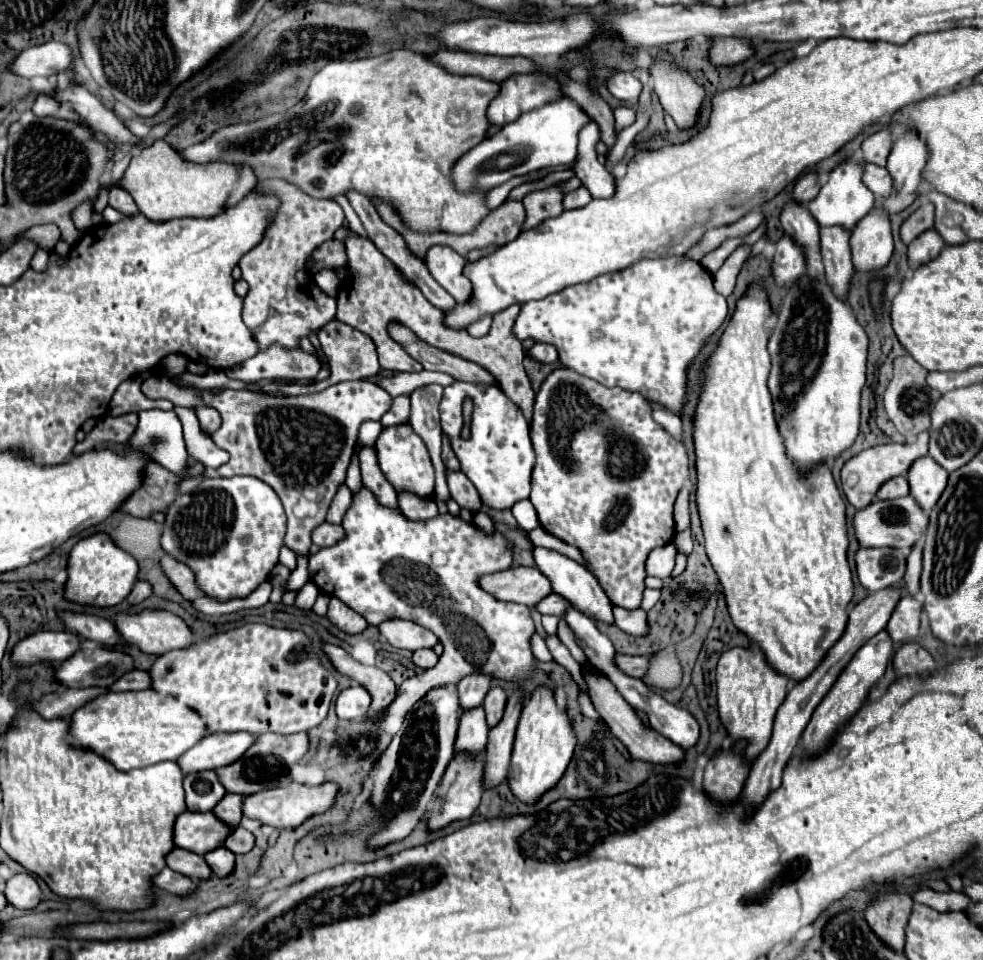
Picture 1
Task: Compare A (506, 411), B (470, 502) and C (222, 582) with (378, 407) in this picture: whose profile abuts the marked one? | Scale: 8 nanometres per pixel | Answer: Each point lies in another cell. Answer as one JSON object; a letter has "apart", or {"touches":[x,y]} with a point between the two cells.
{"A":"apart","B":"apart","C":{"touches":[272,490]}}

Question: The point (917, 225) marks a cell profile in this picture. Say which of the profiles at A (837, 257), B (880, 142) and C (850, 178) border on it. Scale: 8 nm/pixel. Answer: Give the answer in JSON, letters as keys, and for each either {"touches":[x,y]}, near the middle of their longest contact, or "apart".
{"A":"apart","B":"apart","C":"apart"}

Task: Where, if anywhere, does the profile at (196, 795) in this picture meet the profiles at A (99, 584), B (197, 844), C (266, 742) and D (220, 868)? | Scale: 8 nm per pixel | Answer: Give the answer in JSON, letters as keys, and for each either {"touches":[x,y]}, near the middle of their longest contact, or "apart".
{"A":"apart","B":{"touches":[198,811]},"C":{"touches":[220,781]},"D":"apart"}

